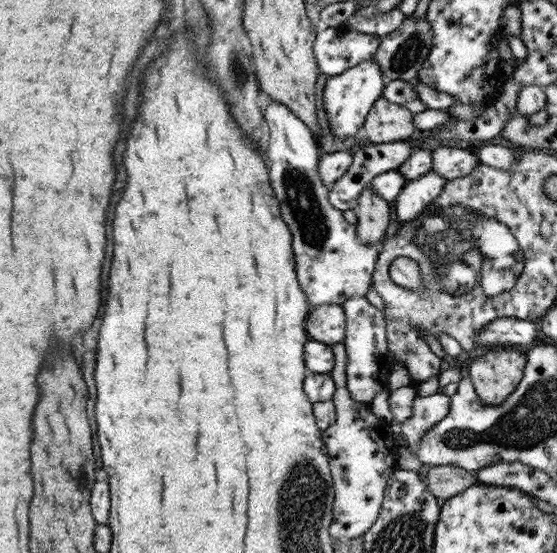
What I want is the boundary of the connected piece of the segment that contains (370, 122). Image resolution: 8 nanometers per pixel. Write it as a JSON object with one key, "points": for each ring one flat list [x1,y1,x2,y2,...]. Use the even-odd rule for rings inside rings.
{"points":[[383,97,368,112,362,129,365,143,373,144,405,141,415,131,413,113]]}

